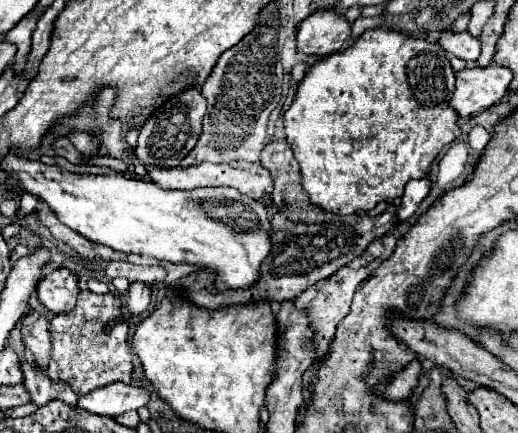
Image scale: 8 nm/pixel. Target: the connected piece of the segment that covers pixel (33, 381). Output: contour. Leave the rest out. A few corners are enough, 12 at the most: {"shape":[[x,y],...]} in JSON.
{"shape":[[32,359],[22,361],[24,387],[34,405],[60,399],[76,405],[68,385],[52,383]]}

